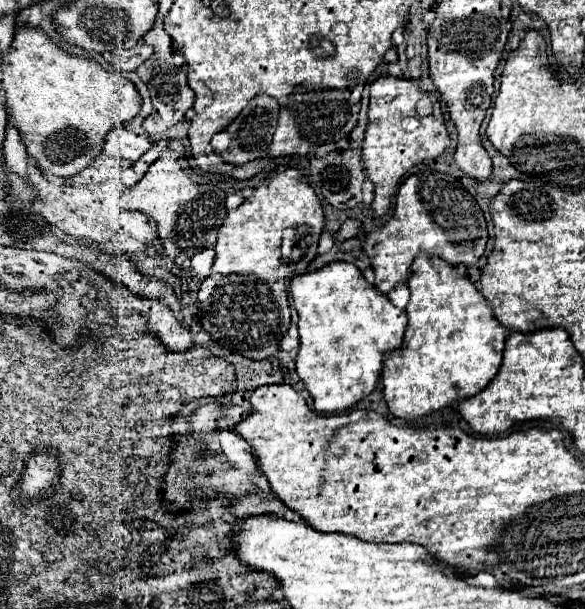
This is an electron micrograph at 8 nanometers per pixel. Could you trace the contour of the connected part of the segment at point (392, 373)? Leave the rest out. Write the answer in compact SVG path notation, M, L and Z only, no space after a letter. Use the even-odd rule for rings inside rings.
M418 255L418 259L414 259L412 263L411 275L406 285L410 289L410 303L406 305L408 325L402 345L384 355L382 385L388 409L394 413L394 417L414 421L452 405L458 399L472 397L474 393L482 391L500 369L504 339L508 331L496 321L490 303L472 285L468 275L460 273L458 267L450 267L444 259L438 259L436 255Z

